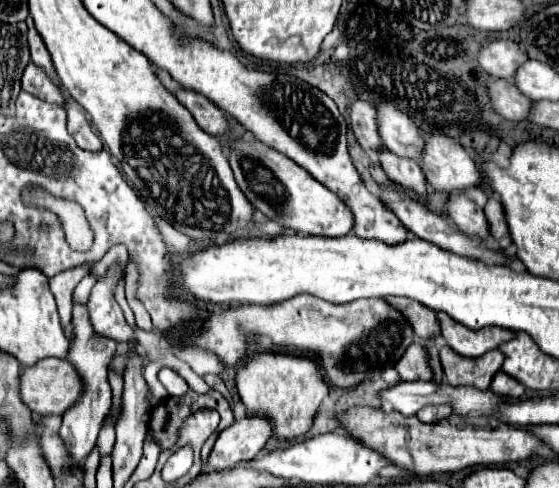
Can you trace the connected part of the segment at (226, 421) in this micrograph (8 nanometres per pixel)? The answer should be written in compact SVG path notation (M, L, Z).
M188 390L188 394L182 396L182 398L166 398L166 402L162 402L158 408L152 410L150 430L152 430L154 440L162 448L172 448L178 440L178 432L182 428L182 422L193 412L204 410L204 408L218 410L220 416L222 416L222 422L220 422L218 430L202 446L202 460L206 460L214 442L216 442L216 438L218 438L218 432L224 430L226 426L230 426L230 420L234 420L228 402L216 390L210 390L208 394L196 394L196 392Z

